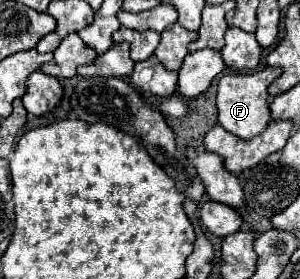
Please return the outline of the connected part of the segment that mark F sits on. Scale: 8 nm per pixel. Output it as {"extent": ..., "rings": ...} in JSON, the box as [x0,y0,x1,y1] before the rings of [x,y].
{"extent":[217,67,281,139],"rings":[[[265,67],[251,75],[223,75],[219,79],[217,87],[217,109],[219,109],[219,125],[225,127],[229,133],[251,139],[259,133],[263,133],[271,121],[271,109],[269,109],[269,93],[267,87],[281,75],[279,67]]]}

